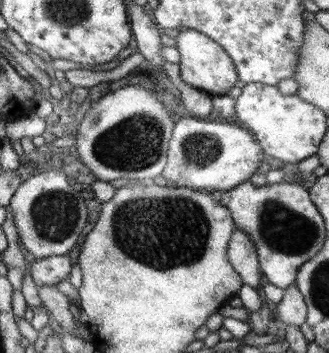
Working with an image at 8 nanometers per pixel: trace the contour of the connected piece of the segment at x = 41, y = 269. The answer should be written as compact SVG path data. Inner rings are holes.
M67 254L51 256L31 263L29 273L36 288L39 286L55 286L59 281L67 279L71 265Z

